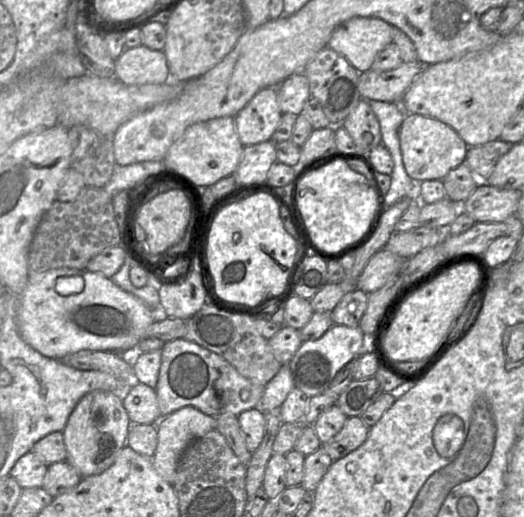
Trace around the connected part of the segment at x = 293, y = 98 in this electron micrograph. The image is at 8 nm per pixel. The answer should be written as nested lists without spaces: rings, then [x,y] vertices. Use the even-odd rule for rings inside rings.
[[[295,73],[277,87],[277,99],[282,113],[299,115],[311,97],[309,81],[304,73]]]

